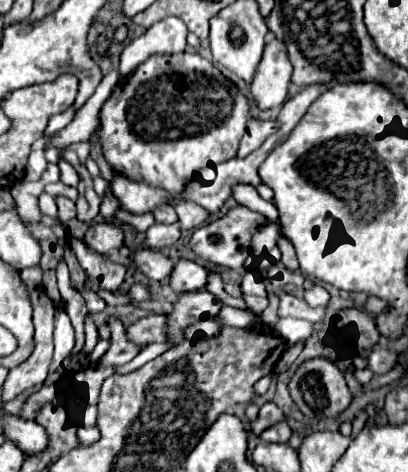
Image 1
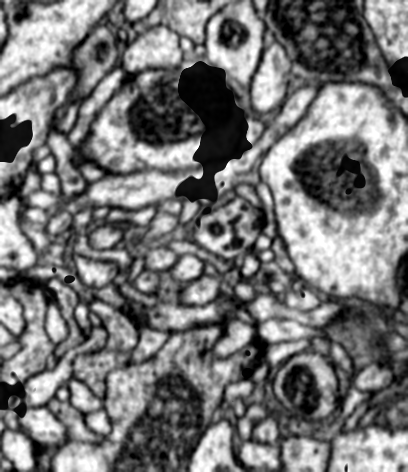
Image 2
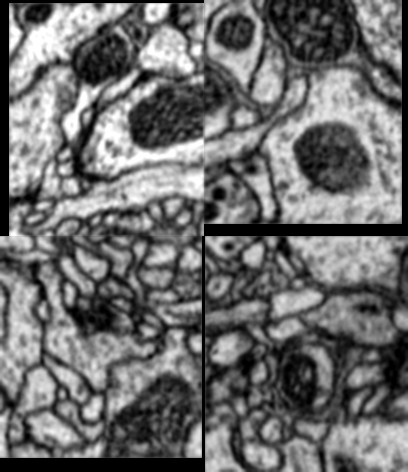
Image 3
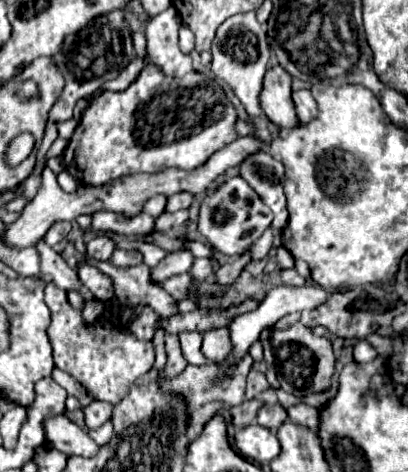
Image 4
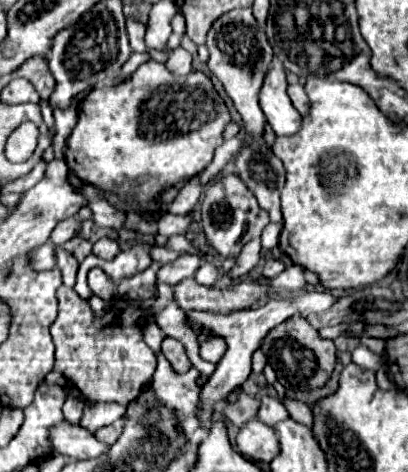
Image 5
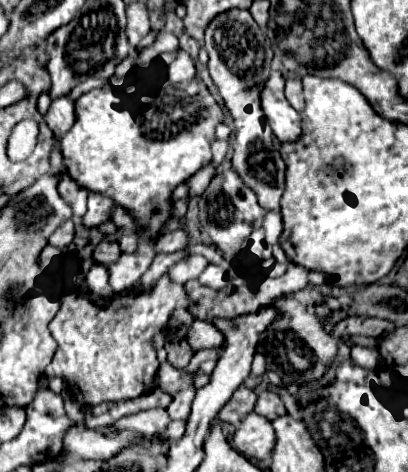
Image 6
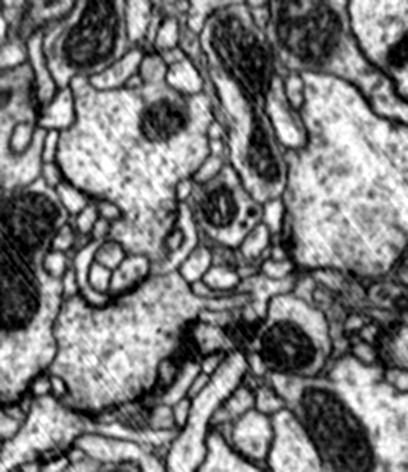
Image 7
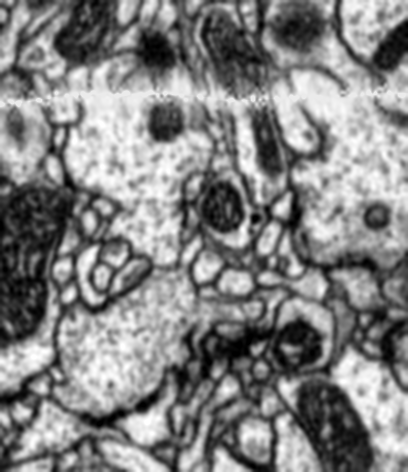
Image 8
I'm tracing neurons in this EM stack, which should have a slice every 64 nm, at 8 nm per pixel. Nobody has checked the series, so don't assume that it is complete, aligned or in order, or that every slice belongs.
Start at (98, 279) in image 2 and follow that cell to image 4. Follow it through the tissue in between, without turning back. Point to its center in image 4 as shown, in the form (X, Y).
(102, 285)

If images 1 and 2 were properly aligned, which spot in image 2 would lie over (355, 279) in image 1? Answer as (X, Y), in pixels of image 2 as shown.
(347, 286)

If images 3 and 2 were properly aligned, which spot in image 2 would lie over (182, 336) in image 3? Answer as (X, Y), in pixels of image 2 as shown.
(181, 344)

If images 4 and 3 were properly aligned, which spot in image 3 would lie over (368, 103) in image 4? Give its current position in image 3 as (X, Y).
(354, 80)

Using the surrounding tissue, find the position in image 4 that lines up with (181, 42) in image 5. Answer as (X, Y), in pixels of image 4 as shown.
(186, 49)

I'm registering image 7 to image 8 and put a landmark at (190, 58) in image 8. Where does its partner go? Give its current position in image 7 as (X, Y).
(197, 60)

